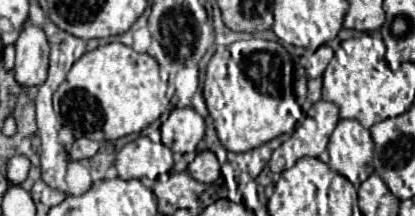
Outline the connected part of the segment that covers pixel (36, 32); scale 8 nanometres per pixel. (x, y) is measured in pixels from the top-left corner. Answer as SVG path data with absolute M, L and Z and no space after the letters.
M26 19L22 35L16 39L16 81L20 85L40 85L48 75L48 43L44 29Z

